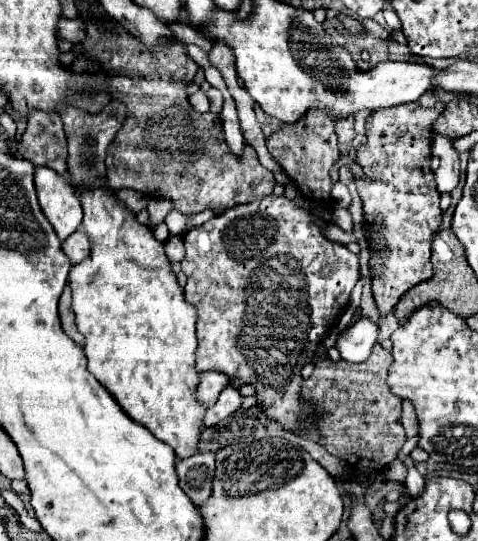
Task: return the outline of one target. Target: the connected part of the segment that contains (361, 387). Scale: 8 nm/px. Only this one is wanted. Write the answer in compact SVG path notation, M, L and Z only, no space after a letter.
M379 343L363 363L333 363L329 359L317 361L313 375L303 381L299 397L315 407L315 425L321 435L319 443L341 461L355 465L361 473L375 471L397 459L397 451L405 443L401 425L401 401L387 387L387 371L391 367L391 353Z

